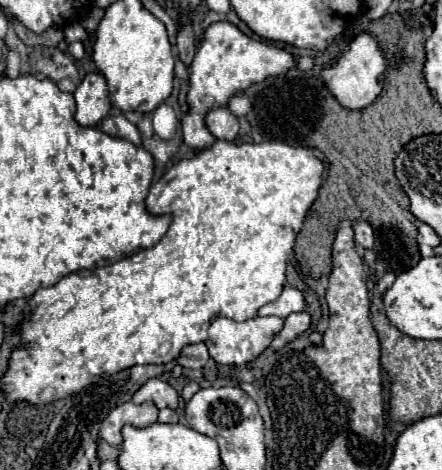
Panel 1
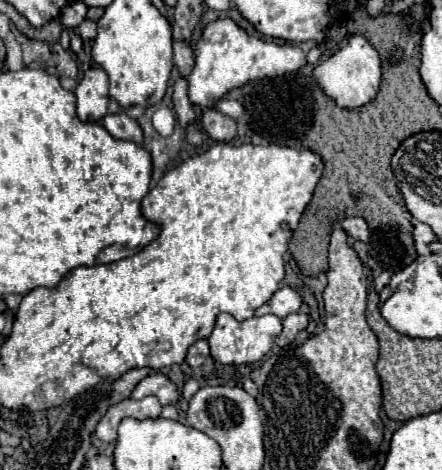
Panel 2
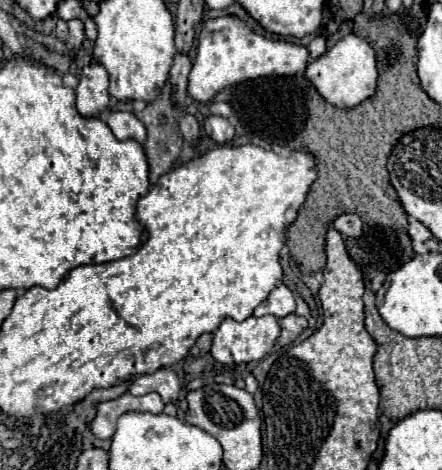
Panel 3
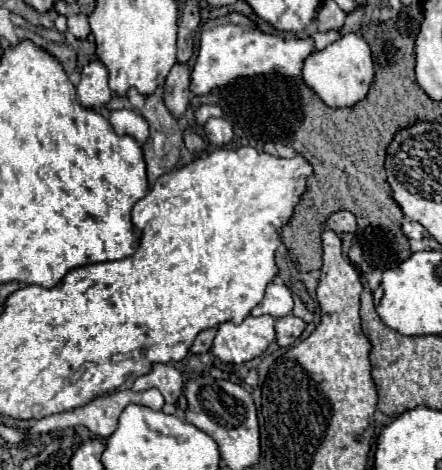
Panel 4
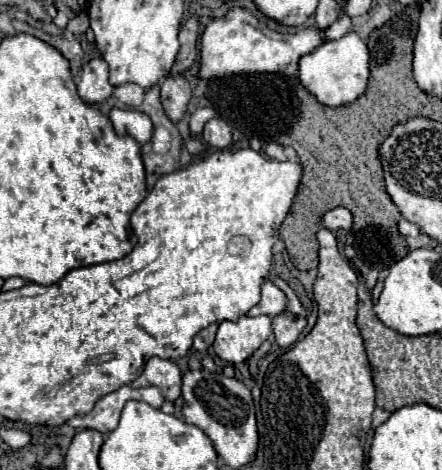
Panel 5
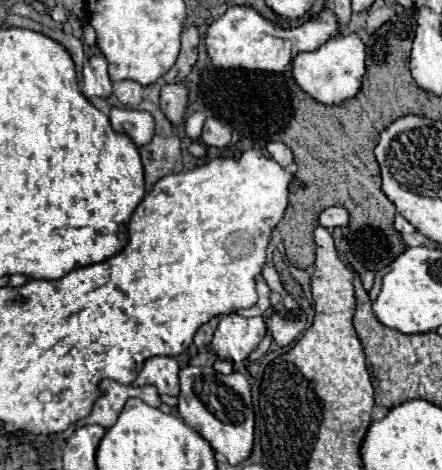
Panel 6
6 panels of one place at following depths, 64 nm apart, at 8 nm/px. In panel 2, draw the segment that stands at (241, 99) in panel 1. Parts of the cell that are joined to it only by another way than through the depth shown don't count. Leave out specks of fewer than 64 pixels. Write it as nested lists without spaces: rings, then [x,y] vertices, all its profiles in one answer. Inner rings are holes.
[[[223,98],[214,105],[214,108],[231,118],[238,118],[245,112],[242,103],[234,99]]]

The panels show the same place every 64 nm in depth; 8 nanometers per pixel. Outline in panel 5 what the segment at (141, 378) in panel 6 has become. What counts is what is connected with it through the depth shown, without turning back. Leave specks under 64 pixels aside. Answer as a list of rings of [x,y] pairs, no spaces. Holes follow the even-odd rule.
[[[150,358],[146,362],[144,372],[130,384],[132,388],[144,388],[144,386],[158,386],[168,402],[174,402],[182,392],[182,374],[180,368],[172,360],[162,358]]]

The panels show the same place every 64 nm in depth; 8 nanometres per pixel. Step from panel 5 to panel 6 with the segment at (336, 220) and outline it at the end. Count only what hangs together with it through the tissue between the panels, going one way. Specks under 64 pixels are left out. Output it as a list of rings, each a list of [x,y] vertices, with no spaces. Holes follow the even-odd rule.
[[[326,208],[320,214],[320,226],[328,230],[334,230],[338,226],[348,226],[348,222],[350,222],[350,214],[346,208]]]

